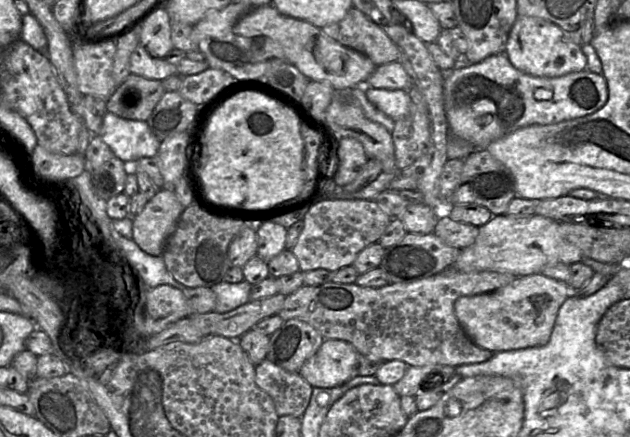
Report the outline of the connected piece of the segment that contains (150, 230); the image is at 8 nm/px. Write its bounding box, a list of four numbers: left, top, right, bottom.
[132,188,184,256]

